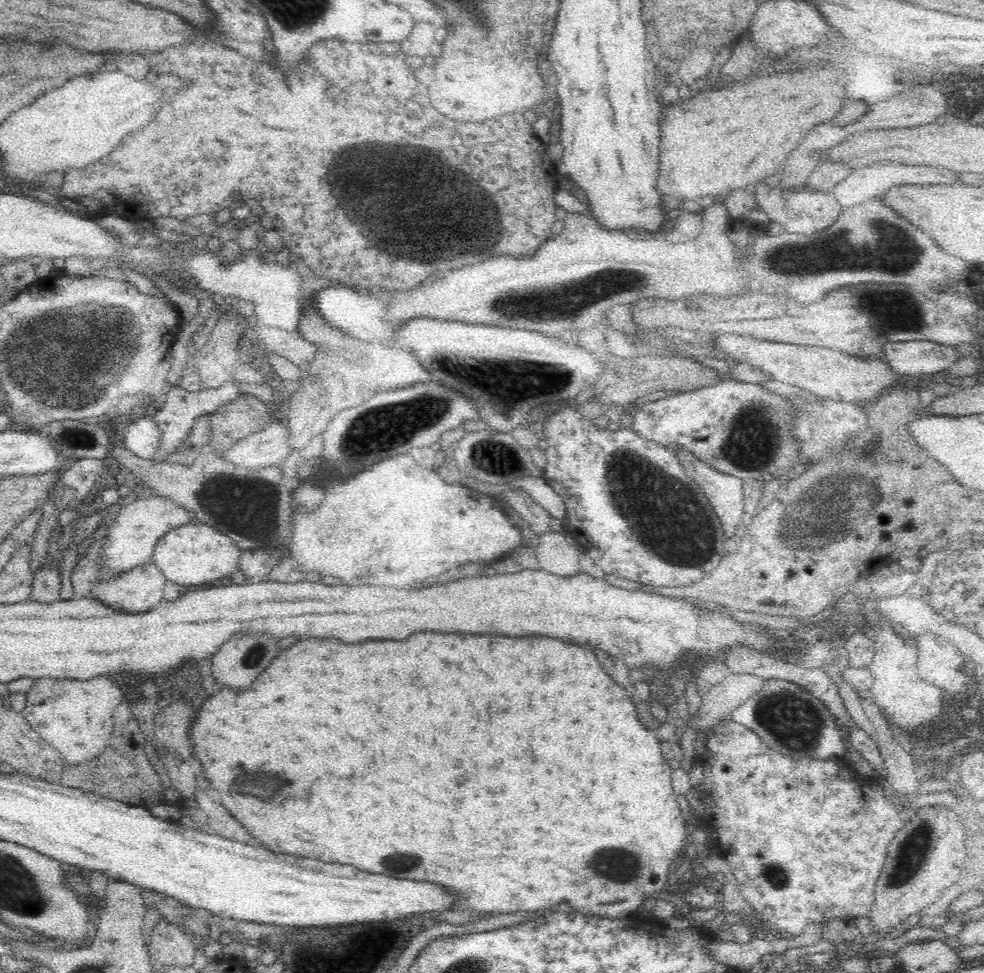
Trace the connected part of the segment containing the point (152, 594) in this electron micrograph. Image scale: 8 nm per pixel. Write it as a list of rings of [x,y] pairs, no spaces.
[[[150,562],[108,580],[98,579],[90,596],[122,612],[146,612],[164,600],[164,584],[164,574]]]

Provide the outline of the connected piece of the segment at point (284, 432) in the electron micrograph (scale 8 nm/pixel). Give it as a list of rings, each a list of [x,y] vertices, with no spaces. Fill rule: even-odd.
[[[272,422],[264,430],[258,430],[256,434],[236,442],[230,450],[219,456],[220,460],[250,470],[272,467],[280,460],[283,463],[295,451],[294,441],[288,442],[288,432],[290,430],[286,426]]]

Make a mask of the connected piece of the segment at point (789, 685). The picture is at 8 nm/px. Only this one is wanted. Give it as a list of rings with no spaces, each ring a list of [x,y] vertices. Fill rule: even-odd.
[[[766,679],[763,688],[735,708],[728,719],[754,731],[762,741],[794,760],[854,758],[847,730],[839,728],[833,714],[813,694],[788,680]]]

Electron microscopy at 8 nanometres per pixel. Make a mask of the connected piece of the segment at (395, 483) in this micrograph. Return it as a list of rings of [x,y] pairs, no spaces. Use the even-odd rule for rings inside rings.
[[[413,453],[392,456],[348,480],[328,480],[324,482],[326,492],[320,508],[293,512],[290,554],[307,575],[326,585],[380,584],[404,588],[470,562],[491,565],[497,558],[509,556],[528,543],[491,494],[478,490],[470,482],[452,485],[440,480],[437,472],[420,468],[414,460]]]

